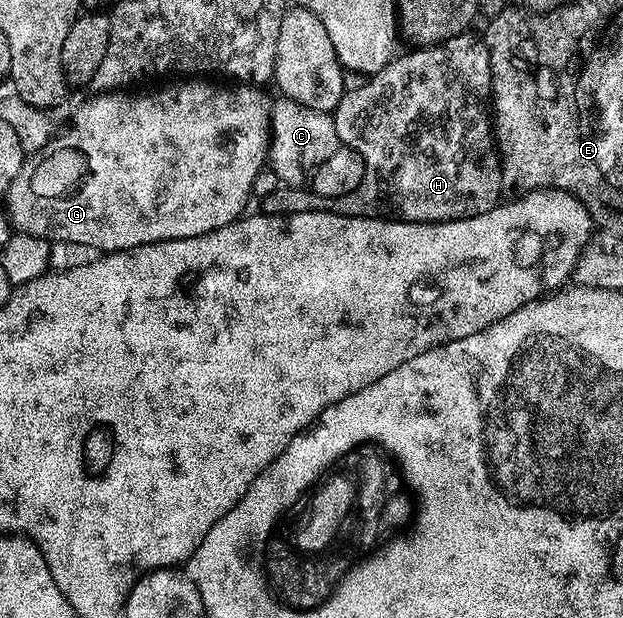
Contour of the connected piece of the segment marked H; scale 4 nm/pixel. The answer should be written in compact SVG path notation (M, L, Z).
M474 33L454 35L443 43L426 45L423 51L414 51L411 55L396 57L382 71L369 76L359 87L352 86L345 92L342 103L332 112L334 124L339 133L344 133L350 139L366 139L366 179L352 193L348 193L339 199L325 199L313 193L297 195L297 190L286 185L278 185L275 191L270 191L262 199L261 210L267 215L295 215L296 213L312 213L313 211L327 211L337 215L366 215L370 207L370 195L375 195L374 207L379 216L393 216L401 219L403 223L447 223L453 219L467 219L476 217L480 213L488 213L497 208L503 198L504 188L502 186L502 161L500 152L496 146L496 136L492 126L492 92L490 90L490 51L486 48L485 38L474 36Z

